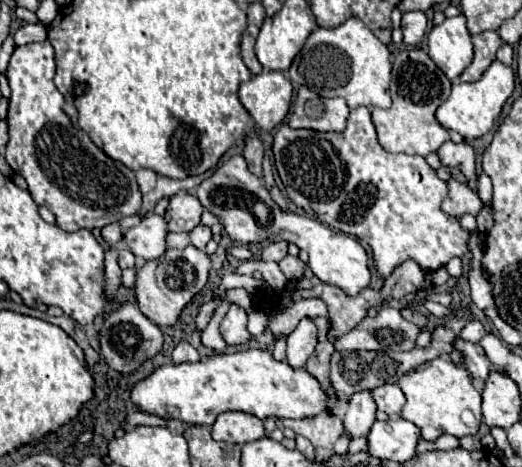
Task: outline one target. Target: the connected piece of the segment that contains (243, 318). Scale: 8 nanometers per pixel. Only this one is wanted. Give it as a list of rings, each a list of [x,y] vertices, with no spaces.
[[[231,304],[227,316],[221,322],[221,336],[229,346],[245,344],[253,338],[247,330],[247,312],[241,306]]]

